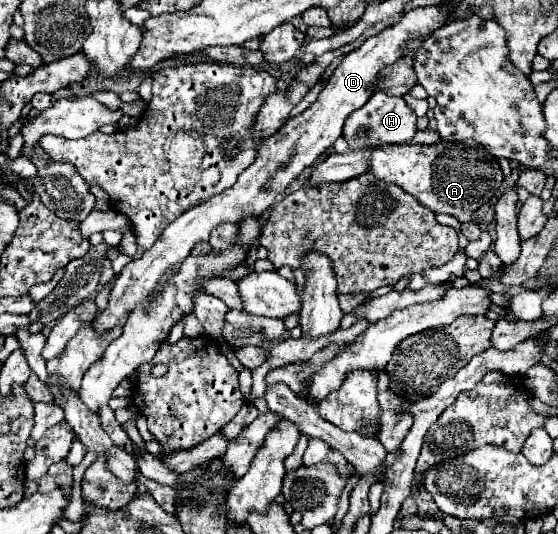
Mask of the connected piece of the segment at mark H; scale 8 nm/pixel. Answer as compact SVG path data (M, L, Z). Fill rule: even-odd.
M378 90L362 108L350 114L342 136L346 138L350 150L362 150L380 144L406 144L412 140L414 130L416 130L416 114L410 110L410 106L402 98L394 98Z

